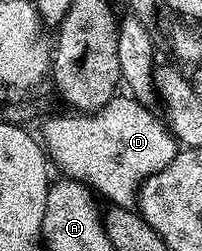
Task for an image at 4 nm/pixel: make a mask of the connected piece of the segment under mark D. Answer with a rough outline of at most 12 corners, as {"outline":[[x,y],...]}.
{"outline":[[117,94],[91,114],[49,115],[55,171],[109,205],[170,166],[176,137]]}

